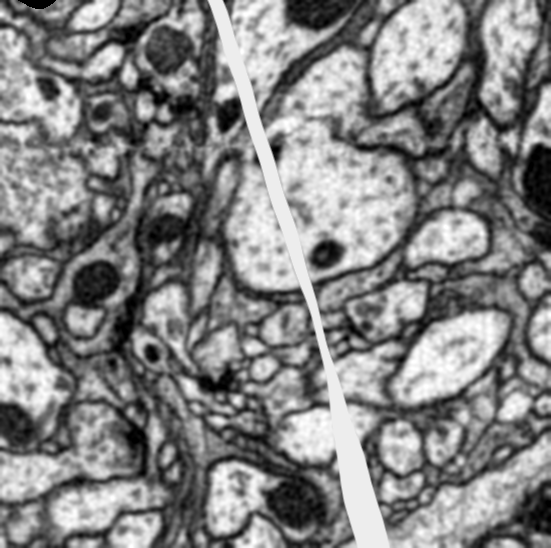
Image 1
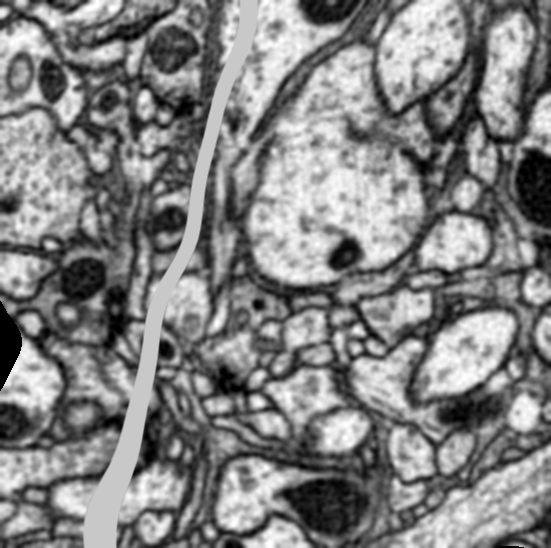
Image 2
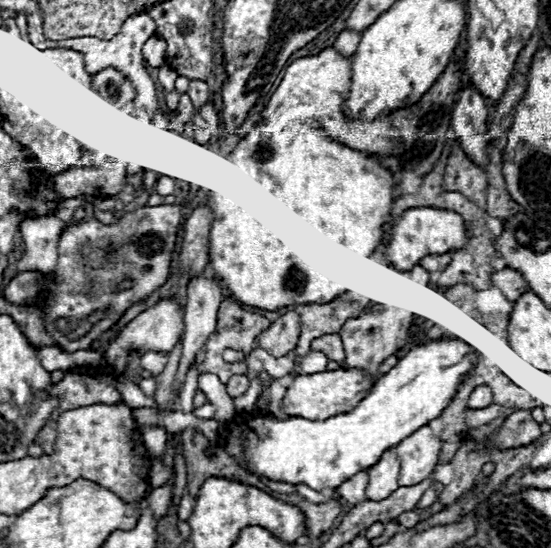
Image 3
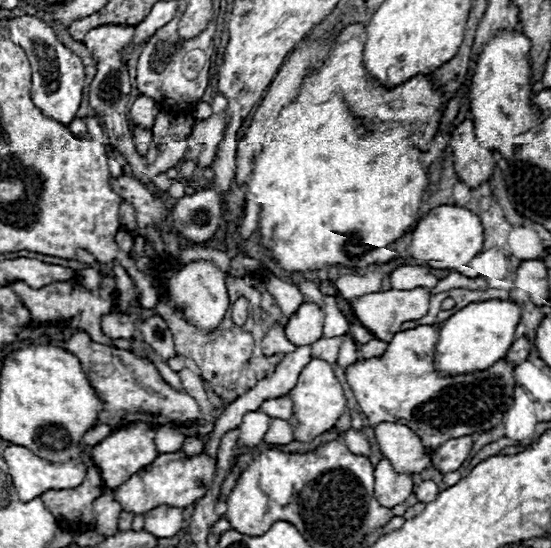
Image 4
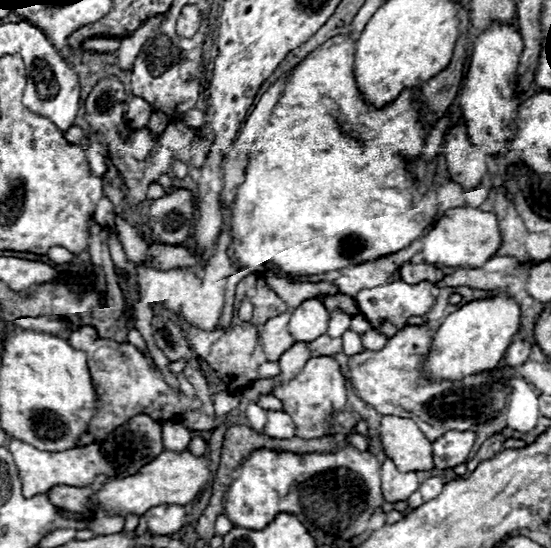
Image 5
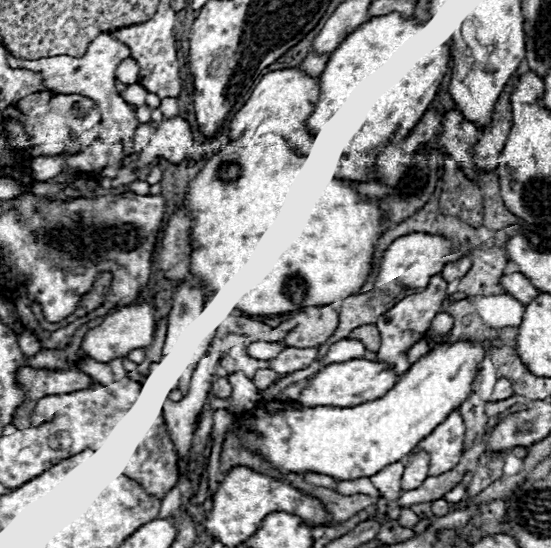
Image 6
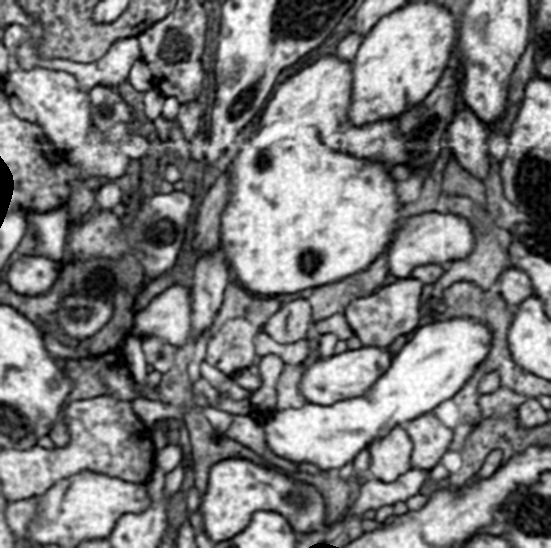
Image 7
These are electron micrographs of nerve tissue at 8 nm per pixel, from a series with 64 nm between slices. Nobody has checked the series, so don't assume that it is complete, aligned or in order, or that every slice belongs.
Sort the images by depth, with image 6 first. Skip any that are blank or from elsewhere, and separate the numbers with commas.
6, 3, 7, 1, 2, 5, 4

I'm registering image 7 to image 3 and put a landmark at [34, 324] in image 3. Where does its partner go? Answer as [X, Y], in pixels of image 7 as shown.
[39, 315]

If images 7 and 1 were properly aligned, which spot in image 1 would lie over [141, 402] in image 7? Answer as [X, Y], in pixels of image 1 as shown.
[135, 404]

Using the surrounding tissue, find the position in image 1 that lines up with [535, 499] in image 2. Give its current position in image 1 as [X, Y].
[526, 494]

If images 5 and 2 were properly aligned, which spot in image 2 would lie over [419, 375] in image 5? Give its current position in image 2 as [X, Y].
[424, 381]

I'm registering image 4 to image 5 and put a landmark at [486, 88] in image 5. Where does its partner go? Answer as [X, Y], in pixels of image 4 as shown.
[491, 81]

